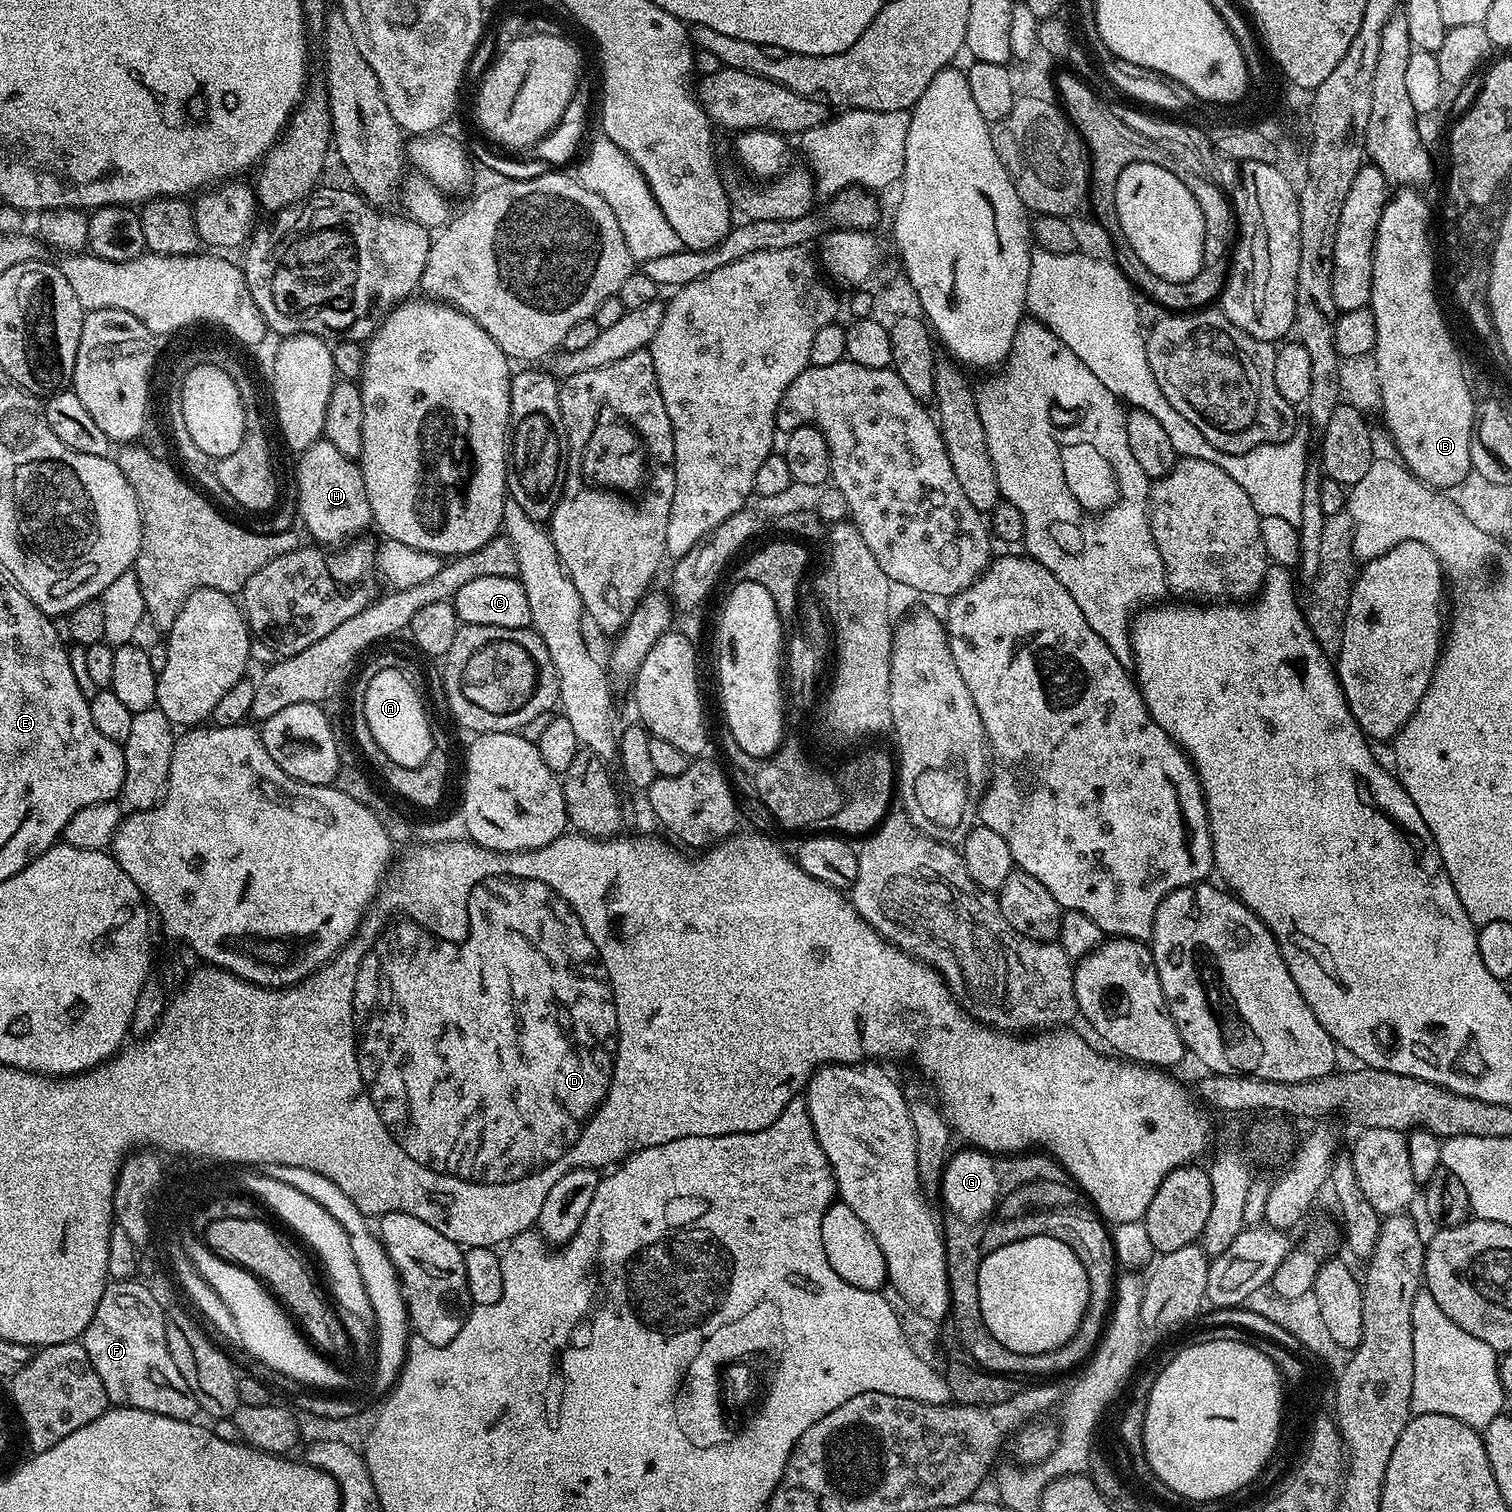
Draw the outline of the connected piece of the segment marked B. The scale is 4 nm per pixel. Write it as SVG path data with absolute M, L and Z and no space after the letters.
M1401 187L1397 192L1400 193L1389 199L1378 222L1372 255L1372 289L1368 299L1376 327L1374 355L1382 394L1380 412L1403 467L1409 468L1413 476L1429 488L1449 490L1462 483L1472 471L1470 438L1477 403L1467 389L1468 376L1460 361L1460 352L1440 313L1438 264L1434 259L1434 244L1432 248L1428 241L1428 204L1416 193L1419 191L1411 187Z

